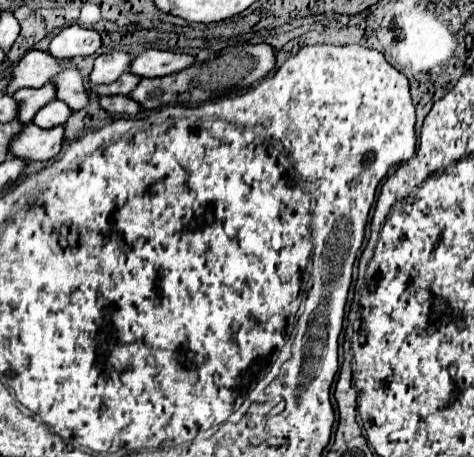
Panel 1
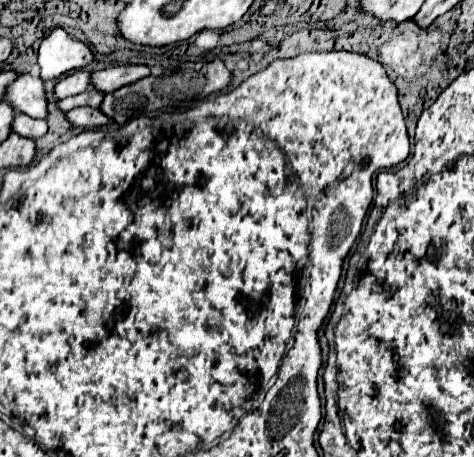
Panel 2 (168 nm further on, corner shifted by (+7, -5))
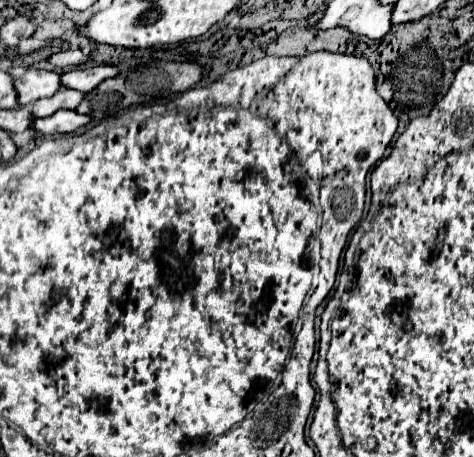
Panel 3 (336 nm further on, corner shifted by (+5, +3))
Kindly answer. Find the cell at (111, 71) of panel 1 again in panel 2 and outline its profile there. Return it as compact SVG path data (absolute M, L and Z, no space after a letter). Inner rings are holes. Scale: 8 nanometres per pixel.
M77 70L77 72L71 72L69 76L61 78L55 84L53 92L55 92L55 98L61 100L61 98L67 98L67 96L75 96L75 94L87 90L87 88L91 88L89 86L89 70Z

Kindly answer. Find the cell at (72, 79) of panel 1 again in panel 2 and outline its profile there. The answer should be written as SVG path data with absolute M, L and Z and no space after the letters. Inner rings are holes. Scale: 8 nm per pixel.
M19 74L17 80L13 80L13 84L9 84L3 100L13 104L15 112L27 114L31 118L47 116L47 100L45 100L45 90L43 90L41 78L31 78L29 74Z

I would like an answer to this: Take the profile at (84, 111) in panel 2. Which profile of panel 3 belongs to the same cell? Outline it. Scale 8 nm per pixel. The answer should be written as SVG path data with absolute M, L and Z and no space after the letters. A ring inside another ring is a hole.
M61 110L61 112L55 112L53 116L39 118L33 124L43 136L51 136L55 132L75 132L77 128L87 126L89 122L91 122L91 116L79 114L77 110Z

